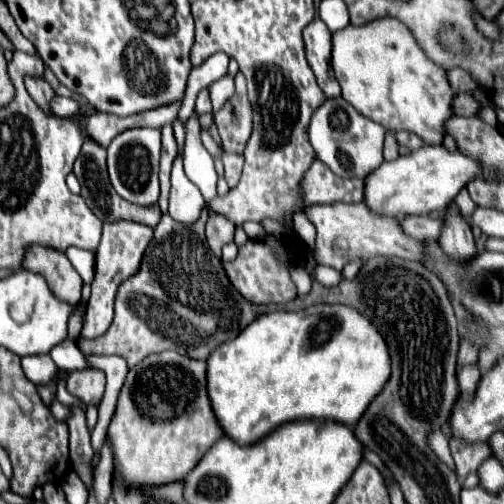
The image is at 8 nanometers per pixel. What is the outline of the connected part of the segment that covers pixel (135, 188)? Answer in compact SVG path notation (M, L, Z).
M133 128L133 130L125 130L113 138L113 142L107 148L107 170L109 170L109 180L115 188L115 192L123 200L127 200L131 204L139 204L139 206L157 204L159 152L161 152L161 130Z

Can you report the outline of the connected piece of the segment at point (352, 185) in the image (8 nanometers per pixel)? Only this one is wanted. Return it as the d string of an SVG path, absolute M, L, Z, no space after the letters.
M315 160L299 182L299 192L303 196L303 210L313 204L333 204L345 202L355 204L365 198L365 180L363 178L339 178Z

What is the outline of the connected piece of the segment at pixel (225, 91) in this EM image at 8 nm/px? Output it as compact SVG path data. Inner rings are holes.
M227 74L225 78L221 78L221 80L217 80L217 82L213 82L213 84L209 86L213 112L219 112L219 110L221 110L221 106L233 96L233 90L235 90L235 86L233 86L233 78L231 78L229 74Z

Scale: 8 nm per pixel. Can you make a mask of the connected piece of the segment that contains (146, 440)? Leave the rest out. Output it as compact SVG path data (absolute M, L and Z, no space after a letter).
M175 350L147 356L137 368L131 368L121 388L115 414L109 424L109 438L113 446L113 474L121 486L157 486L183 480L205 452L223 436L223 430L213 414L207 394L207 362L177 354Z

